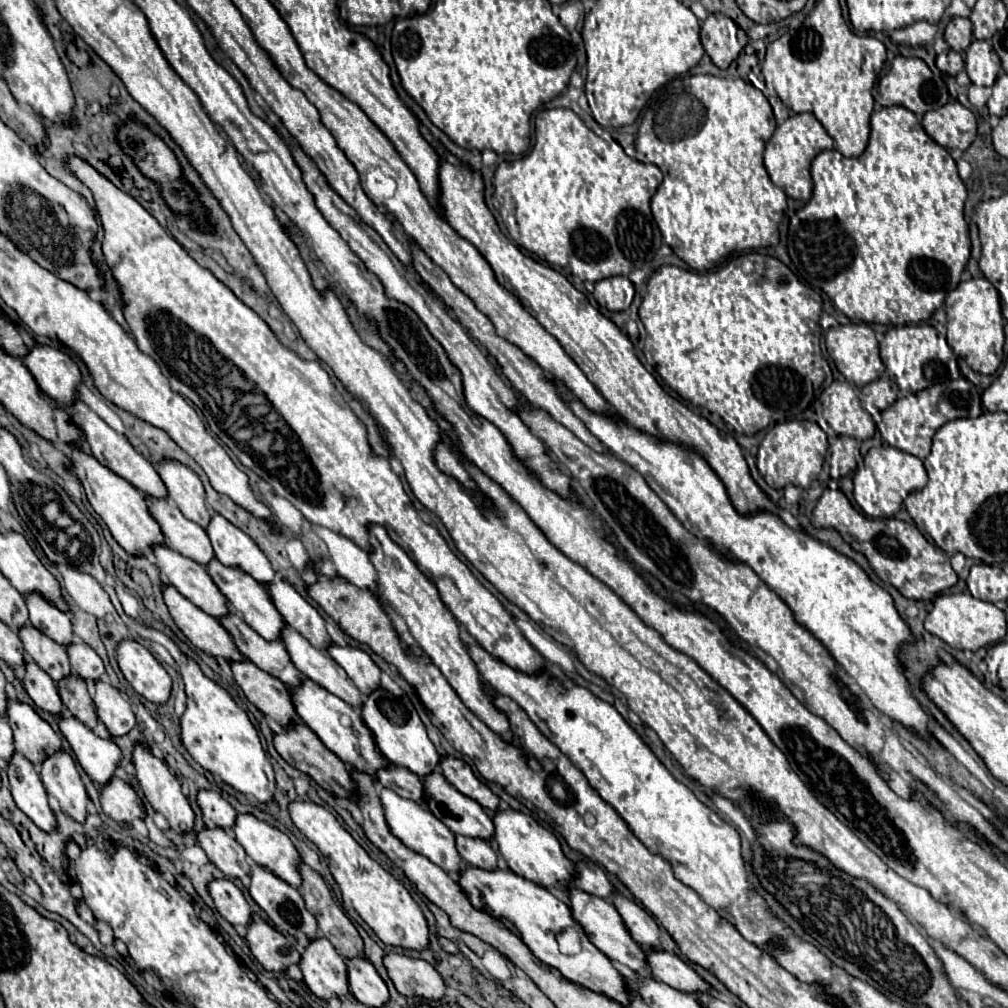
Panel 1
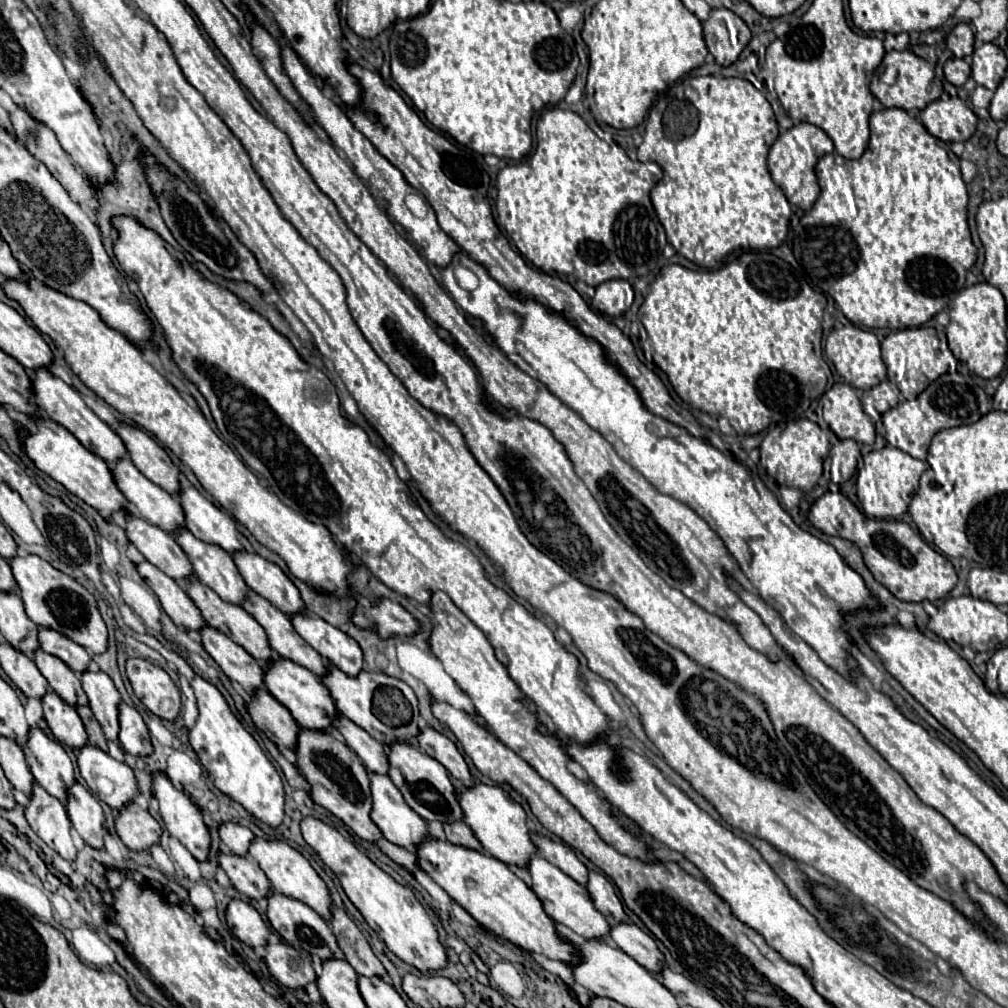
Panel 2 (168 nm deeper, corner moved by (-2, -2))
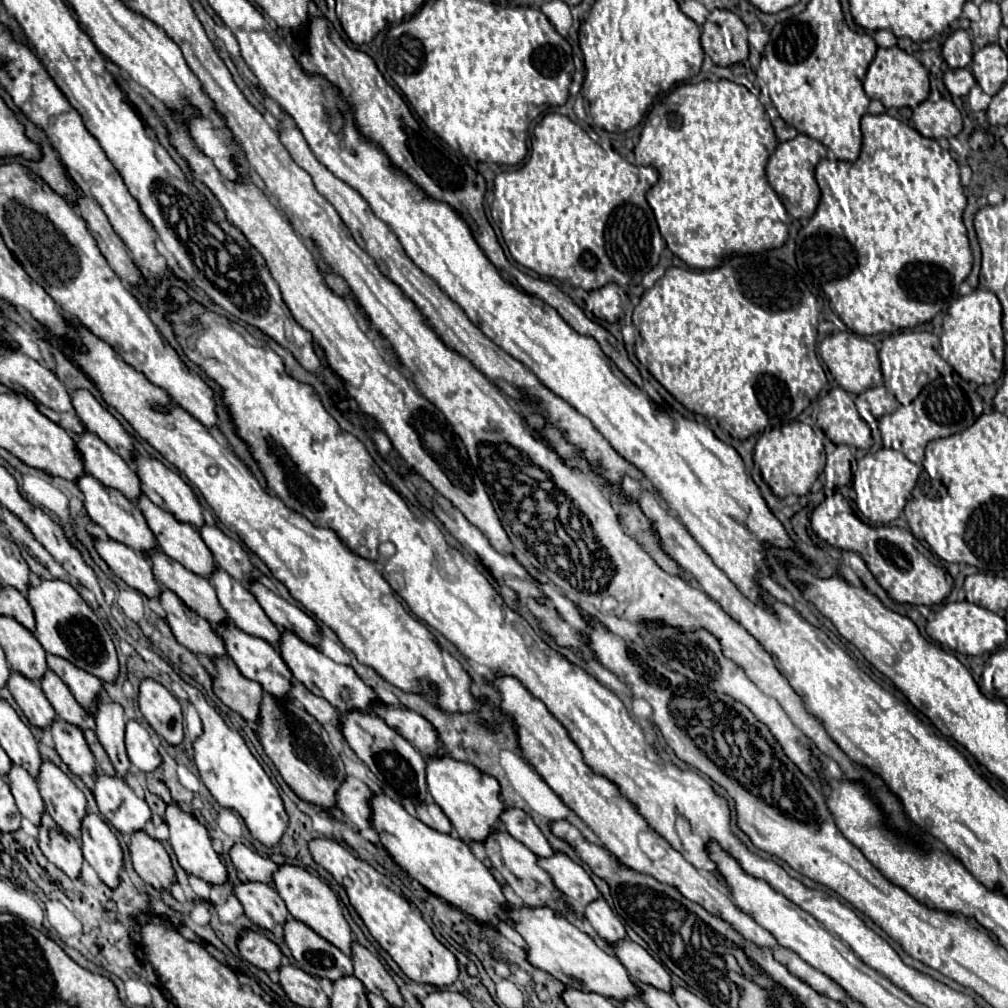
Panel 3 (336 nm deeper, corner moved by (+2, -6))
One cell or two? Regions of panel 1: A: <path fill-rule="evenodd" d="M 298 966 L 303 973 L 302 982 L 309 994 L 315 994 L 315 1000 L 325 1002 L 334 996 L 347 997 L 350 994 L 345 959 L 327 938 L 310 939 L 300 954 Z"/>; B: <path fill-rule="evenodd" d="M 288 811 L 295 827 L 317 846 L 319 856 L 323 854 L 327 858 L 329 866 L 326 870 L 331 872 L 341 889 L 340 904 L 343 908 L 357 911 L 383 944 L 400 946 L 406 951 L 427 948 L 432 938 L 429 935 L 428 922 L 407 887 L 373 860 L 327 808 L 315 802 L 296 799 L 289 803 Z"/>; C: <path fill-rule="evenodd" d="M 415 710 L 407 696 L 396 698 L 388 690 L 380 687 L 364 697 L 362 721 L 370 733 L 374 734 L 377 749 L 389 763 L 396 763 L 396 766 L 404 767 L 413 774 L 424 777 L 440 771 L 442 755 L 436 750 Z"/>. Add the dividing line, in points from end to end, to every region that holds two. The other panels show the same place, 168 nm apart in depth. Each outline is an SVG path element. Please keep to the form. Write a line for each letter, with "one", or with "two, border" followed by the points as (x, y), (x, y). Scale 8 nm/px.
A: one
B: one
C: one

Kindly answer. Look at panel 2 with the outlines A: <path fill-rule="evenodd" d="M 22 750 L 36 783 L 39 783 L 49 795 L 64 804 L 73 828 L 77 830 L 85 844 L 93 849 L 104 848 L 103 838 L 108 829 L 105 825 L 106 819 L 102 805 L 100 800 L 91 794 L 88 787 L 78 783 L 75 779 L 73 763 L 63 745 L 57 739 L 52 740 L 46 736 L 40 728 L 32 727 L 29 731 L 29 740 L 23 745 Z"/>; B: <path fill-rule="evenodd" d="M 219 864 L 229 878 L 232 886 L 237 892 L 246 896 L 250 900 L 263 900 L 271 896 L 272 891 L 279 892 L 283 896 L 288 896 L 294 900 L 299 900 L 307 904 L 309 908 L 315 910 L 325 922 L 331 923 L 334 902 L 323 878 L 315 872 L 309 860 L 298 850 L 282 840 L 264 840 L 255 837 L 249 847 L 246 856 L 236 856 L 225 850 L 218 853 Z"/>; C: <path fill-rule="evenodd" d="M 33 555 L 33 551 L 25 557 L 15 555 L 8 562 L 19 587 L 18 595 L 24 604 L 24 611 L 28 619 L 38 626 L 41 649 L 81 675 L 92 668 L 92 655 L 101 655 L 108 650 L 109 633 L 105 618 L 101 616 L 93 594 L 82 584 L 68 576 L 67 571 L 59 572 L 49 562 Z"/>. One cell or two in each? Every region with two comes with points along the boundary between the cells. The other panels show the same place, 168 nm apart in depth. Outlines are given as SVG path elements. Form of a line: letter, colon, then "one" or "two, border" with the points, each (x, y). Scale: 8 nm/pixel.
A: two, border (77, 783), (68, 790), (66, 805)
B: two, border (247, 853), (256, 861), (272, 890)
C: two, border (38, 627), (58, 631), (72, 641), (82, 645), (92, 654)

